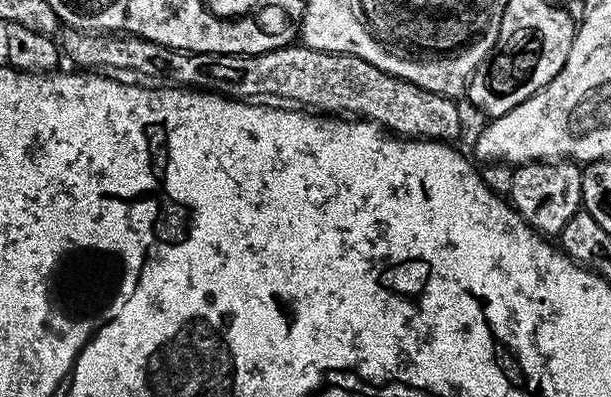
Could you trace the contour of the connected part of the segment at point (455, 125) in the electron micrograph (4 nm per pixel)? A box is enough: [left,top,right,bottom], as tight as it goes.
[62,27,463,142]

